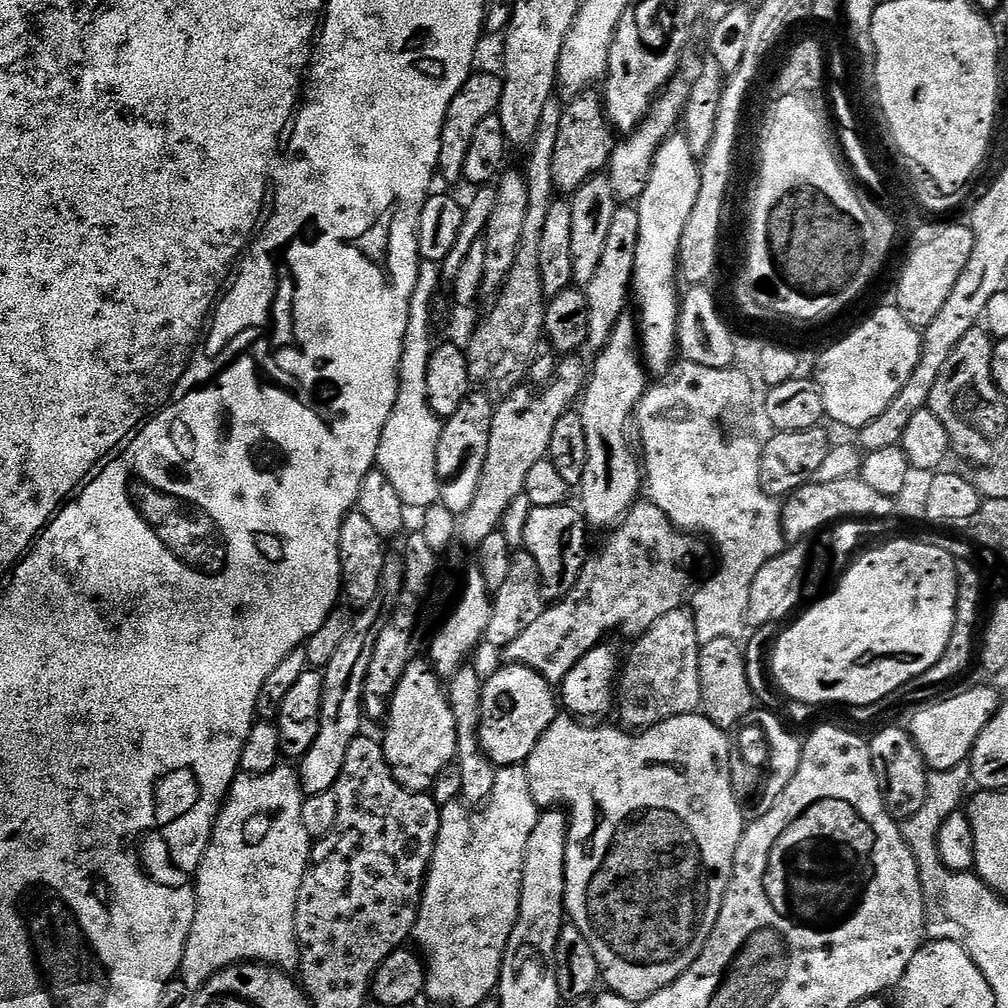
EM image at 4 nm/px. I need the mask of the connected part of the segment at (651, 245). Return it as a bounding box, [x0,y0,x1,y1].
[631,134,700,374]

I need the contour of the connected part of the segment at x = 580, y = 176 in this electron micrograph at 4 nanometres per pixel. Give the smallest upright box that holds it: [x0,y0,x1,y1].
[552,90,614,194]

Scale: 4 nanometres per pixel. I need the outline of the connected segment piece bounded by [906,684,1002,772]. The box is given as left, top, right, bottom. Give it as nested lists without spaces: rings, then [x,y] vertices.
[[[980,684],[977,688],[964,688],[945,700],[932,700],[924,704],[906,724],[914,742],[922,754],[925,764],[934,772],[950,770],[965,763],[972,755],[972,747],[990,722],[990,718],[1000,709],[1002,697],[992,688]]]

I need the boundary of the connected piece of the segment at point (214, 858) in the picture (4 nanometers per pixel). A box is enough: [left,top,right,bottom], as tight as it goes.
[178,766,314,990]

